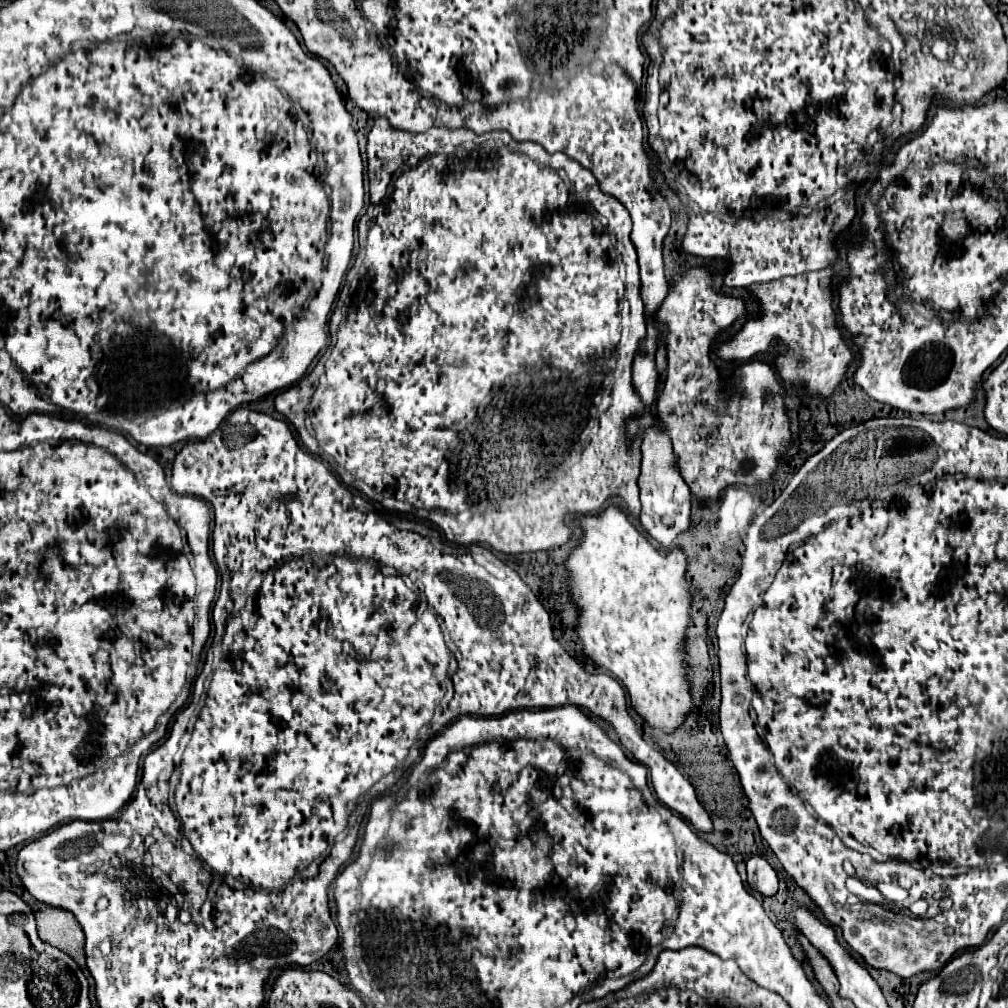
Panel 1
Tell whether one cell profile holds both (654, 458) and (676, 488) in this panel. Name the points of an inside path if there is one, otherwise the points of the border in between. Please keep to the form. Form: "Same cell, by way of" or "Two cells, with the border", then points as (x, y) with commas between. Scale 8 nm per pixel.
Same cell, by way of (679, 486)

